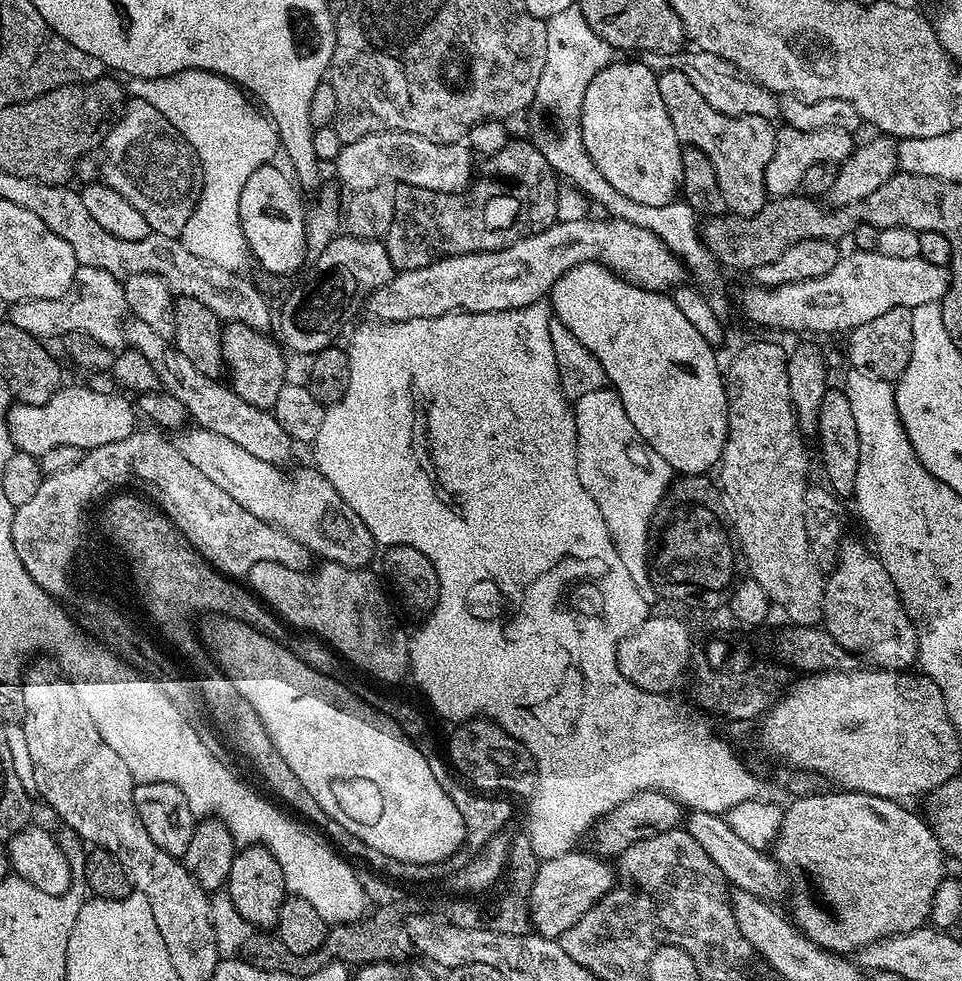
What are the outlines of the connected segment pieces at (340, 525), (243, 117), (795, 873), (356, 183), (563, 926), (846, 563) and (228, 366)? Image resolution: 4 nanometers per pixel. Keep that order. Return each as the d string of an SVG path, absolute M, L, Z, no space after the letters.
M199 426L185 427L177 436L180 437L175 437L174 443L182 458L186 458L186 462L190 462L190 466L197 468L201 474L206 474L206 478L210 478L214 486L226 490L226 494L230 494L230 498L234 498L234 502L238 502L242 510L250 510L254 518L273 524L275 528L294 538L294 542L302 542L302 546L306 546L313 557L321 561L351 568L371 565L372 555L378 552L376 539L370 534L370 530L366 530L362 518L358 518L358 514L350 510L342 494L338 494L338 490L334 490L334 486L330 486L330 482L326 482L326 478L317 472L315 467L308 466L296 468L293 472L284 472L288 470L281 465L262 462L262 458L254 458L254 454L249 454L242 450L242 446L230 442L230 438L222 438L222 434L214 434Z
M182 70L162 78L134 76L127 81L126 92L133 100L150 102L150 106L190 142L200 160L204 183L200 201L186 226L182 226L178 239L190 254L206 258L206 262L214 262L214 266L222 266L222 270L247 273L250 253L238 218L238 198L242 186L246 186L246 178L250 178L258 166L277 159L276 152L278 156L281 146L276 125L239 84L206 70Z
M847 790L817 791L815 794L800 794L795 797L792 805L784 808L784 817L780 833L774 845L774 859L785 873L790 874L790 888L792 884L792 912L791 919L806 938L810 938L820 948L837 954L856 954L870 942L878 942L887 936L897 936L913 932L915 928L923 928L929 923L930 902L934 902L934 890L938 890L938 882L946 879L944 860L946 853L941 848L938 838L928 827L927 819L915 816L903 803L871 796L865 792L850 792Z
M375 132L358 138L352 144L345 144L334 162L334 168L336 168L337 178L348 187L349 193L370 190L370 186L382 186L389 182L395 185L409 184L435 192L456 193L465 191L473 183L472 160L474 161L474 153L464 142L439 144L409 132Z
M573 850L558 858L540 861L540 869L534 878L534 886L530 890L528 899L528 915L532 918L533 929L541 936L558 938L562 934L566 934L566 930L570 930L570 926L574 926L574 922L578 922L578 918L582 918L582 914L586 914L586 910L590 910L590 906L598 903L613 886L613 865L607 859L597 856L595 851L580 851Z
M851 538L841 543L836 566L827 573L824 582L822 626L847 652L873 660L877 669L890 672L911 669L917 663L918 654L914 622L904 609L894 582L890 582L886 566L882 566L880 557L865 544Z
M228 322L222 328L222 358L224 359L227 383L234 390L234 394L238 394L238 398L242 398L242 402L250 402L250 406L269 410L274 406L274 402L278 402L278 393L286 383L286 376L284 376L285 349L275 339L272 341L270 337L268 332L259 332L245 324Z

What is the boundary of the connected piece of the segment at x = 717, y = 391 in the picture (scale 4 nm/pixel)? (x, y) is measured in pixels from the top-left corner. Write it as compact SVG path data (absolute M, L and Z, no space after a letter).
M579 264L574 266L574 270L566 270L566 274L562 274L562 278L558 278L558 282L554 282L550 293L550 307L553 317L560 320L562 326L566 326L566 330L570 330L570 334L574 334L574 338L578 338L578 342L582 342L582 346L586 346L586 350L590 350L590 354L594 354L594 358L598 358L598 362L602 362L602 370L606 370L608 375L608 384L615 388L617 394L622 398L622 406L626 406L626 414L630 417L630 422L634 422L634 430L638 430L638 434L642 434L644 441L654 450L658 450L658 454L662 454L662 458L666 458L666 462L670 462L673 473L698 476L711 473L719 465L720 455L728 437L726 376L722 371L722 364L720 368L719 362L716 361L717 349L708 344L706 338L702 338L702 334L698 334L698 330L694 330L692 323L679 312L678 306L674 306L671 295L663 292L651 292L645 288L634 286L623 280L621 276L615 276L609 268L603 268L600 264Z

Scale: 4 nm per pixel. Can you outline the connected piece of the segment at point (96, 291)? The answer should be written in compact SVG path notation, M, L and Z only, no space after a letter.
M79 265L72 289L62 294L62 298L19 300L7 310L7 323L18 326L18 330L26 330L26 334L38 340L52 342L55 336L67 338L77 332L86 334L94 338L94 342L102 342L102 346L113 350L123 349L126 344L124 321L129 319L130 313L121 277L94 266Z

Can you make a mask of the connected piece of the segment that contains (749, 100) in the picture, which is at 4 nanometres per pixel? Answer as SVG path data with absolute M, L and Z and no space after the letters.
M685 50L674 54L646 52L643 53L642 59L644 65L657 74L669 70L686 74L686 78L690 78L694 90L698 90L698 94L702 94L702 98L706 98L706 102L710 102L710 106L714 106L714 110L718 110L722 114L727 116L757 116L770 121L775 121L780 115L780 102L777 93L748 79L730 62L718 58L718 54L699 50Z

